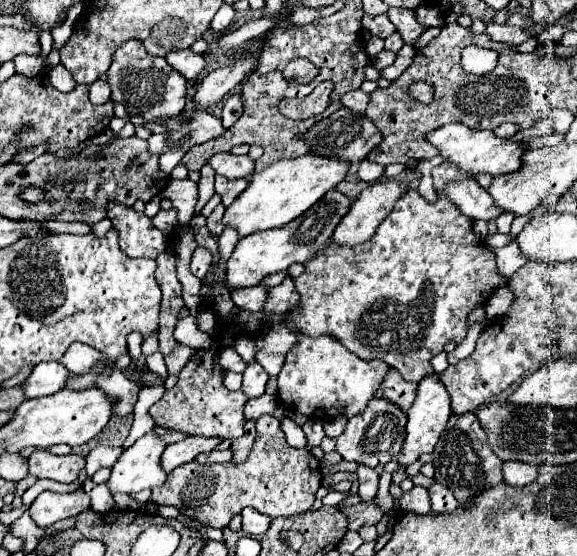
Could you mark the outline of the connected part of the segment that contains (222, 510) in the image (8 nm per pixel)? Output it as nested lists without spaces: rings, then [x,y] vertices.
[[[261,415],[257,421],[257,437],[253,443],[253,449],[247,457],[245,463],[237,465],[237,463],[213,463],[213,465],[201,465],[197,461],[179,465],[177,469],[173,469],[167,475],[167,481],[161,487],[153,489],[151,501],[157,505],[173,505],[181,511],[181,515],[187,517],[195,517],[197,521],[201,521],[203,525],[209,527],[225,527],[229,525],[231,517],[235,513],[239,513],[243,507],[253,507],[263,515],[269,517],[279,517],[279,515],[295,515],[295,513],[303,513],[307,509],[311,509],[313,501],[315,501],[315,493],[321,487],[321,467],[319,461],[311,455],[311,451],[307,449],[295,449],[285,441],[285,433],[281,431],[281,423],[271,417],[271,415]]]

